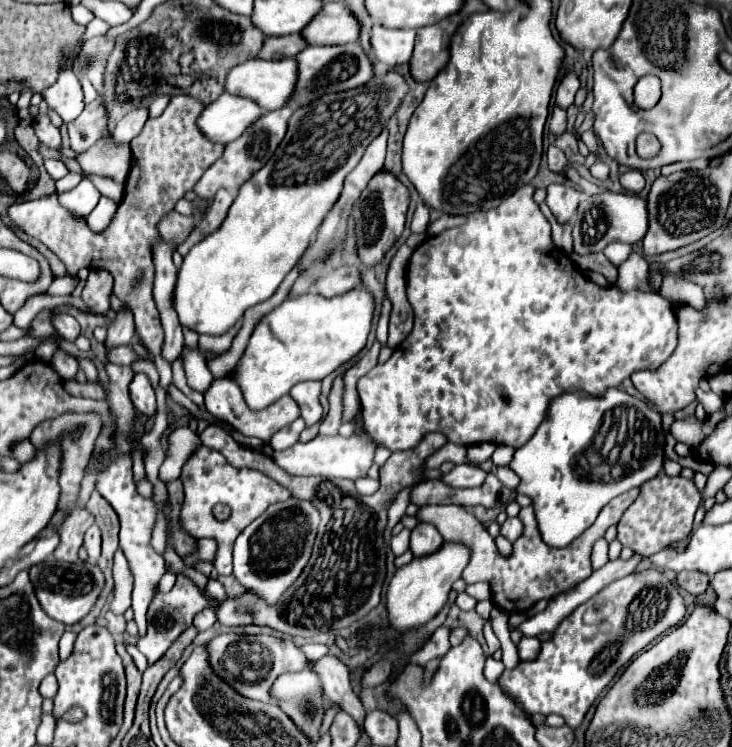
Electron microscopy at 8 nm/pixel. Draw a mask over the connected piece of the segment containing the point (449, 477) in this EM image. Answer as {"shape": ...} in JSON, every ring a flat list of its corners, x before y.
{"shape":[[462,464,462,466,456,466,454,470,450,470,448,474,442,474,440,480,444,484,448,484,450,488,476,488,476,486,482,486,484,480,486,480,486,472,476,468,476,466,468,466,468,464]]}

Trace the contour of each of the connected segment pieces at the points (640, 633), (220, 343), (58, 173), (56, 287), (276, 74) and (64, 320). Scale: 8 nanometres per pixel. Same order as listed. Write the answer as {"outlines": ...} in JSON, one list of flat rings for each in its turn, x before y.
{"outlines":[[[656,568,616,580,592,600,606,600,608,614,602,622,586,624,582,616,588,610,588,604,580,604,558,624,554,636,548,642,542,642,536,660,520,662,514,670,504,670,498,680,530,714,560,714,570,728,582,724,602,690,638,652,668,628,676,626,686,614,686,604,678,588]],[[236,322,234,328,230,328,224,336,206,336,204,334,204,336,200,336,200,344,198,346,202,346,204,350,212,350,216,354,222,354,222,352,226,352,230,348,230,344,232,344,234,336,238,334,240,326,242,326,242,322]],[[46,160,46,172,54,178,54,180,58,180,58,178,62,178,62,176,66,176,68,174,68,168,66,168,66,164,64,162,60,162,60,160]],[[66,274,64,278,56,278,50,288,48,288,48,296,64,296,64,294,72,294,72,290,76,288,76,278,72,278,70,274]],[[252,58,238,68,232,68,230,76,226,78,226,90,230,94,246,96,252,100,258,100,262,108,266,110,278,110,284,108,294,94,294,84,298,82,298,62,296,58,282,58,282,60,262,60,262,58]],[[60,314,60,316,52,316,52,324,56,328,56,332,68,340,74,342,80,336,80,324,76,322,76,318,68,316,68,314]]]}

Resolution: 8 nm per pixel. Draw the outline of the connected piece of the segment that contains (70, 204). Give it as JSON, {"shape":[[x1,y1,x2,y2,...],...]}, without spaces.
{"shape":[[84,178,76,188,62,192,60,200,62,200,64,208,70,208,72,212,78,212,80,216,88,216,94,210,94,206,98,204,100,196,102,194,98,192,98,188,90,180]]}

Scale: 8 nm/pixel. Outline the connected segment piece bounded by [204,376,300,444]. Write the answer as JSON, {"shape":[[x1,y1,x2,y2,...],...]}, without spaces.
{"shape":[[234,376,216,378,216,380,210,384,210,388,206,390,204,398,206,398,206,410,208,410,210,414,214,414,214,416,226,420,232,428,236,428,236,430,242,432,244,436,260,438,260,440,266,442,266,444,270,442,270,438,272,438,278,430,290,426,296,418,300,418,300,406,296,404,296,400,294,400,292,396,280,398,280,400,276,400,274,404,262,408,262,410,250,410,248,404,246,404,246,400,244,400,244,396,242,396,240,386,238,386,236,380,234,380]]}

